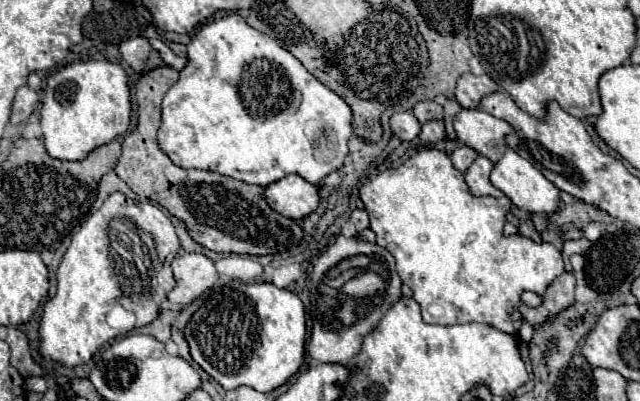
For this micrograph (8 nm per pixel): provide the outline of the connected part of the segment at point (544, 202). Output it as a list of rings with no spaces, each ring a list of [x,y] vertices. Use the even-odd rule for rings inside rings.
[[[507,149],[503,157],[495,163],[491,171],[491,183],[505,193],[505,197],[519,209],[531,211],[531,213],[553,213],[559,203],[559,189],[547,181],[539,169],[535,169],[529,161],[519,157],[513,149]]]

